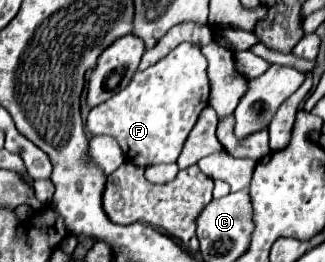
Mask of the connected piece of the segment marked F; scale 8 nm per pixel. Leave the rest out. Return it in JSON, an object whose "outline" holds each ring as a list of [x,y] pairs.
{"outline":[[[189,42],[179,44],[167,58],[149,66],[143,72],[135,72],[131,84],[107,102],[95,106],[85,128],[93,134],[113,136],[123,154],[125,162],[135,166],[153,166],[175,162],[183,142],[193,130],[199,114],[209,104],[209,80],[207,80],[207,60],[201,50]]]}

